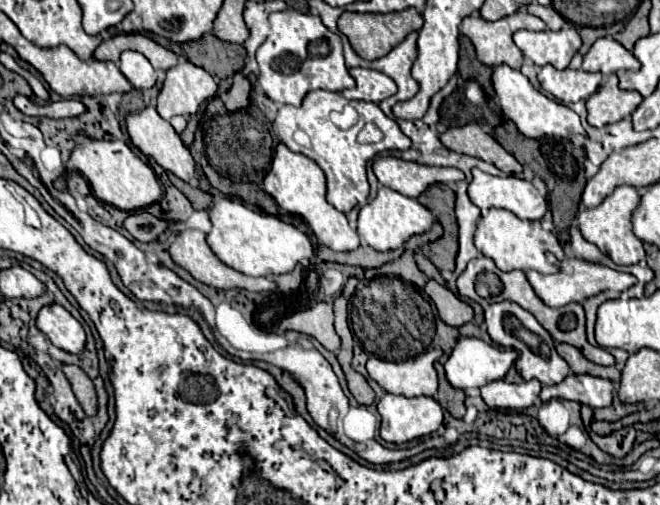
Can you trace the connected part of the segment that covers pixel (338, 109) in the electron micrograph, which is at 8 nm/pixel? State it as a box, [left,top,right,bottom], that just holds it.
[275,89,411,213]

